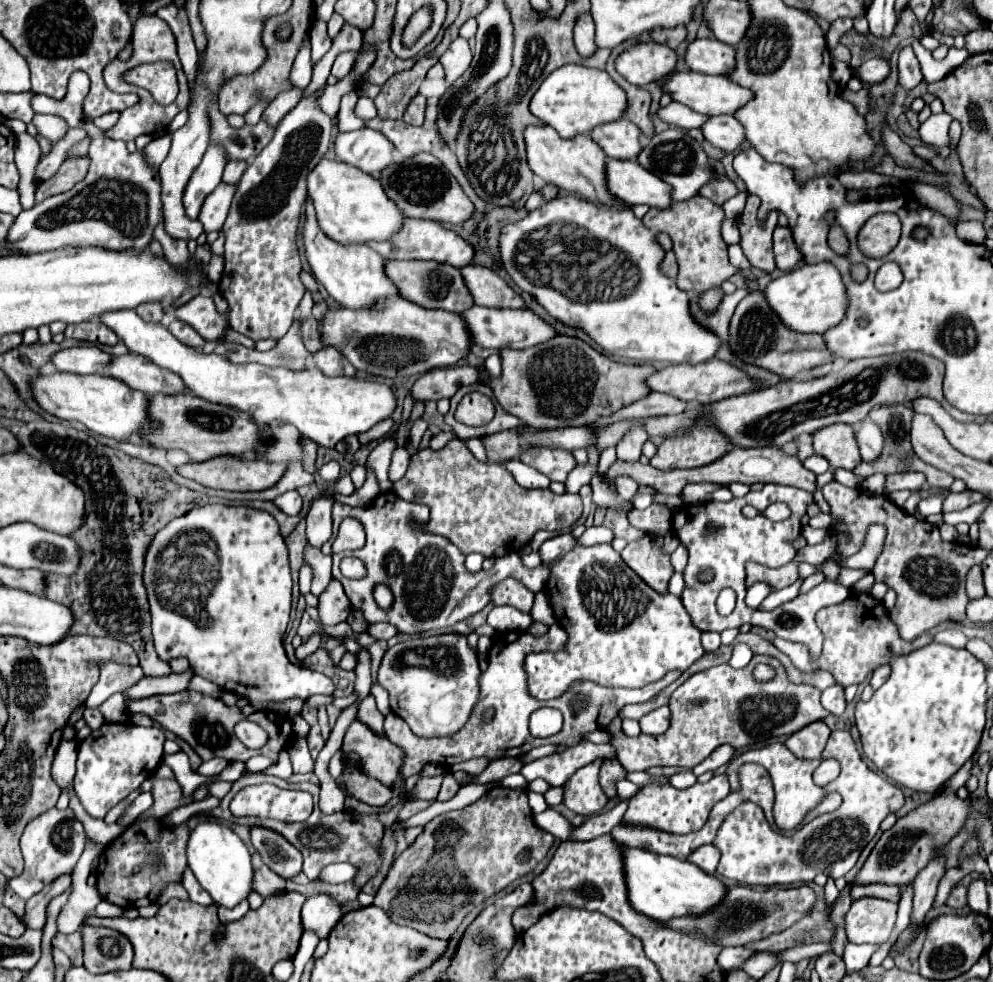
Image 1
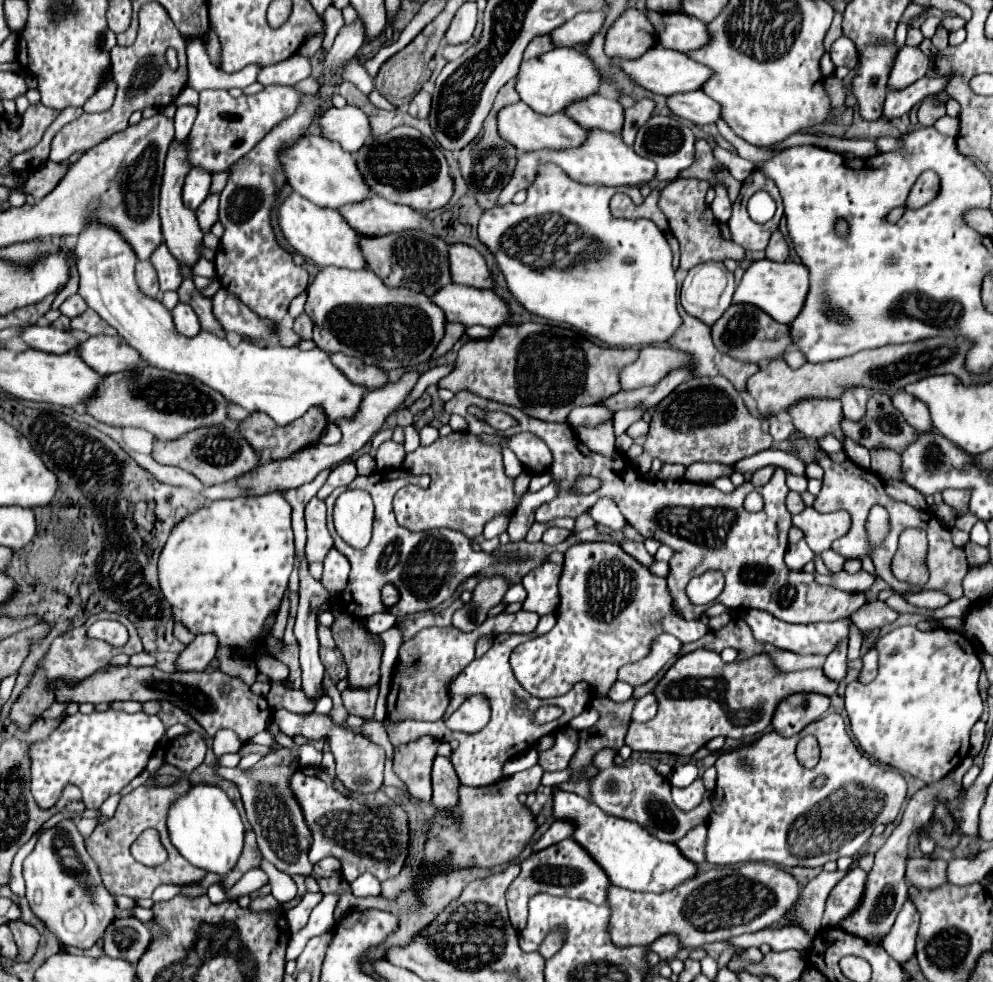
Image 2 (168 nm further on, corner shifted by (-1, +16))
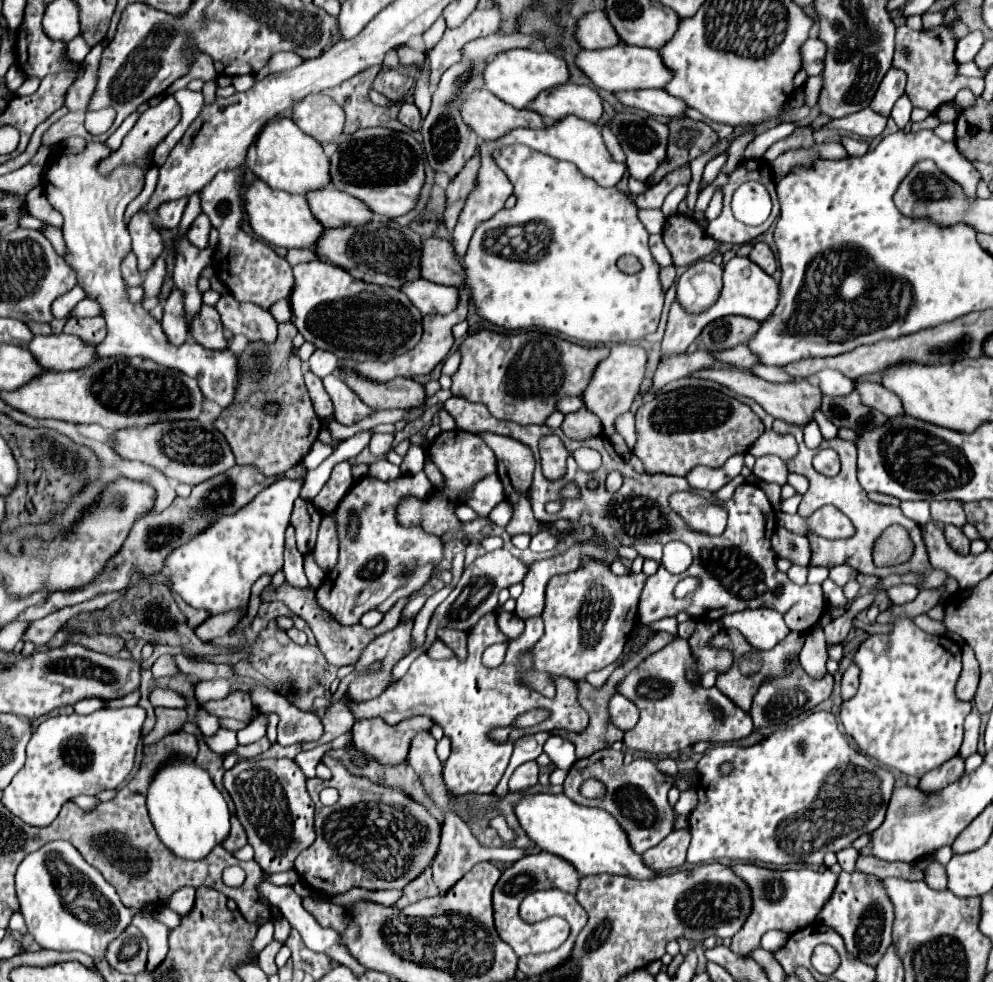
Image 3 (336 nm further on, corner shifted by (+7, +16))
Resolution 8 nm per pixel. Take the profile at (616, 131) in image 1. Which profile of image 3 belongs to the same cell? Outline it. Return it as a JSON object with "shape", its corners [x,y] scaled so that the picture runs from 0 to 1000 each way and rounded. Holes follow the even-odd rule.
{"shape":[[[564,86],[544,94],[534,110],[548,118],[548,122],[564,122],[564,118],[584,118],[592,124],[602,124],[606,118],[606,100],[600,92],[582,86]]]}

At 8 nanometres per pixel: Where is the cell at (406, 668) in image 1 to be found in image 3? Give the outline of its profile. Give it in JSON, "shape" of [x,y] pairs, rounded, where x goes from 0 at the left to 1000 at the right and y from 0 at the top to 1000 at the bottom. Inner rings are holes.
{"shape":[[[439,652],[437,658],[431,662],[431,668],[435,668],[435,670],[451,670],[451,668],[457,668],[457,664],[451,658],[447,658],[443,652]]]}

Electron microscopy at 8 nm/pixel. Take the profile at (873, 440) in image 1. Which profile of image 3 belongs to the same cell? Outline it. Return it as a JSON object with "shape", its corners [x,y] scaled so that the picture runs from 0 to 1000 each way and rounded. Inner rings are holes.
{"shape":[[[826,377],[822,381],[824,385],[824,393],[830,401],[836,401],[836,403],[852,403],[854,399],[860,397],[860,389],[854,387],[848,379],[844,377]]]}

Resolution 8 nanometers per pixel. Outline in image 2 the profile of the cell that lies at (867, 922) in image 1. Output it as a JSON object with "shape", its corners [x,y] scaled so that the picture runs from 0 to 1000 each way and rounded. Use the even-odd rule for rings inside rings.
{"shape":[[[868,884],[856,886],[836,908],[832,919],[832,929],[828,935],[828,943],[844,943],[848,937],[858,933],[870,916],[874,888]]]}

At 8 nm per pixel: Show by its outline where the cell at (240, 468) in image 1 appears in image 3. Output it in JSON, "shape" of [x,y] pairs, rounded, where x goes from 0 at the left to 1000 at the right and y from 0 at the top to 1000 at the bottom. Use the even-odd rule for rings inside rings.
{"shape":[[[169,428],[147,436],[125,436],[115,440],[115,458],[125,468],[139,468],[165,481],[167,487],[197,495],[222,481],[234,477],[236,464],[226,444],[213,434],[201,434],[197,428]]]}

